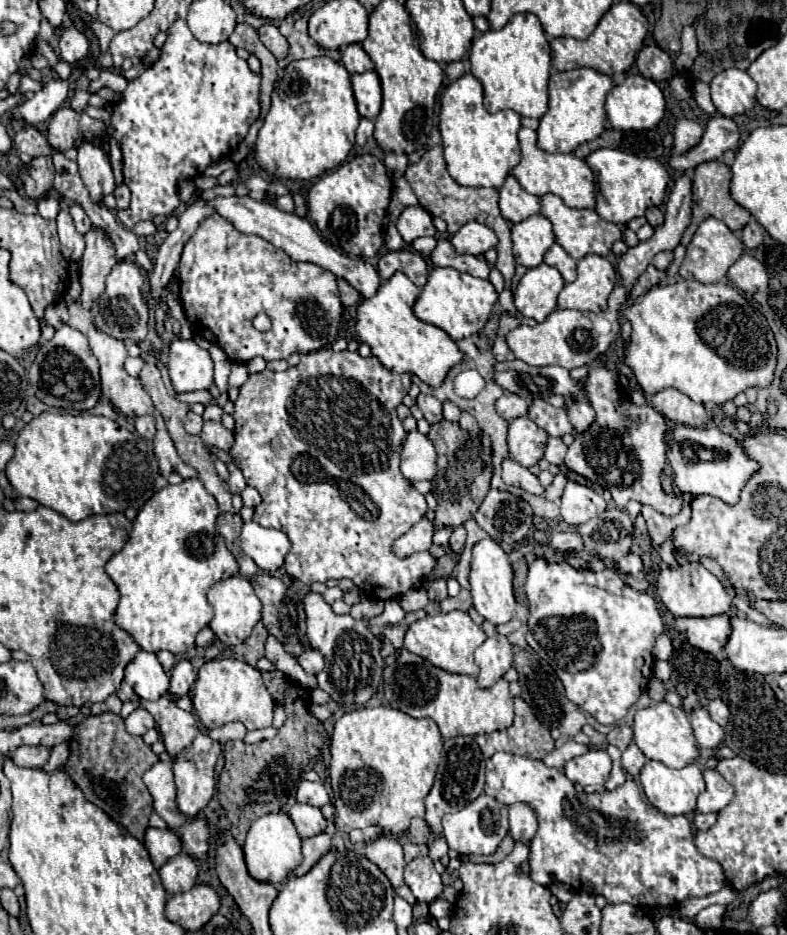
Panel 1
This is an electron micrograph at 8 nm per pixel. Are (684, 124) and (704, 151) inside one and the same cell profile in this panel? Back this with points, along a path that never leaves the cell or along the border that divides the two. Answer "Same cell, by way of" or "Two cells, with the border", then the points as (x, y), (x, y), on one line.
Two cells, with the border (672, 154), (674, 156), (681, 156), (693, 149), (694, 146), (697, 146), (698, 142), (701, 142), (703, 138), (704, 127)

